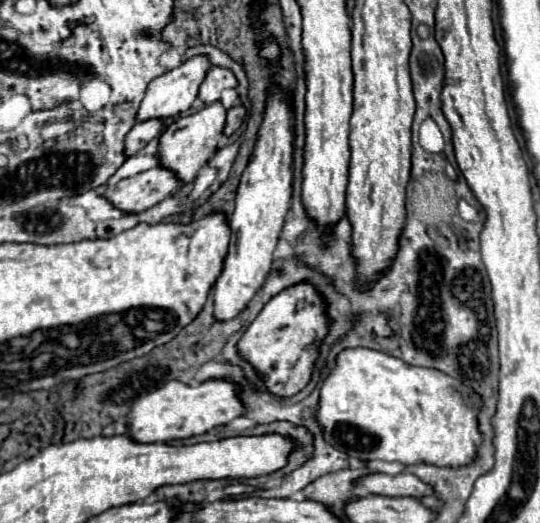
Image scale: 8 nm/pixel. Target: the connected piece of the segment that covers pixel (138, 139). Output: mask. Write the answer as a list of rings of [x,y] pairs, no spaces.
[[[146,119],[146,121],[138,121],[132,131],[126,135],[126,155],[132,157],[136,155],[142,147],[146,147],[146,143],[150,139],[154,139],[164,127],[162,119]]]

